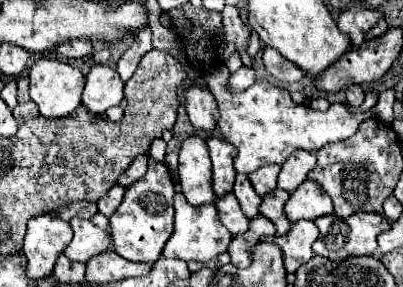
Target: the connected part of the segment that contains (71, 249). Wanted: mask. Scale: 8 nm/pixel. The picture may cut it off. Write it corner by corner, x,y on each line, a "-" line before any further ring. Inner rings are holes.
71,219
71,227
75,231
73,241
65,249
65,257
71,261
87,263
91,257
111,249
111,237
107,231
95,227
91,221
85,219

